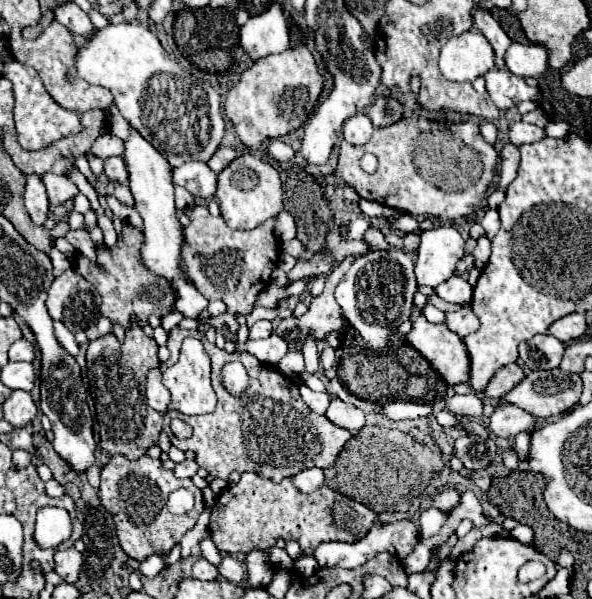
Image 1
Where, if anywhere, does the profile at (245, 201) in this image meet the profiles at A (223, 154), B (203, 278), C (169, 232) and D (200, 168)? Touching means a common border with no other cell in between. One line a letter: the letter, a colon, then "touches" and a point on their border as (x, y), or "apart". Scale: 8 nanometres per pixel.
A: touches (228, 164)
B: touches (244, 229)
C: apart
D: touches (216, 185)

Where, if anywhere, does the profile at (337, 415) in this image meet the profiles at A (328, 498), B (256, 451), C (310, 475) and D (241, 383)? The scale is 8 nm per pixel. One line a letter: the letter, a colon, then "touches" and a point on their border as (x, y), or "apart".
A: apart
B: touches (338, 425)
C: apart
D: apart

